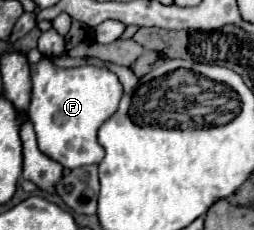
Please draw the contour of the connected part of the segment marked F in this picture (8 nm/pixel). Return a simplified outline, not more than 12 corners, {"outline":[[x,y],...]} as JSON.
{"outline":[[97,65],[31,73],[41,153],[101,163],[97,131],[123,97]]}

